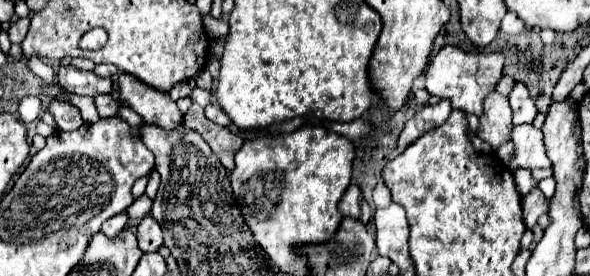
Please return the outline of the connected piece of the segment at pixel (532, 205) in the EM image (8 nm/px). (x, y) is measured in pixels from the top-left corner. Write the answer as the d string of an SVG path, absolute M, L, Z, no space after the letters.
M534 189L530 195L526 195L522 199L522 209L524 209L524 223L526 227L534 227L538 217L548 213L548 207L550 207L550 199L544 197L544 193L540 189Z

